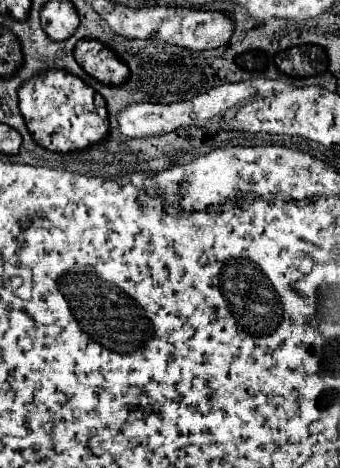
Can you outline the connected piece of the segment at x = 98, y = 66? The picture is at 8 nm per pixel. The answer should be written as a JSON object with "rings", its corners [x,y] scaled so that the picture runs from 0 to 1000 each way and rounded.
{"rings":[[[244,83],[221,100],[226,135],[309,182],[356,182],[379,165],[379,143],[297,88]]]}

